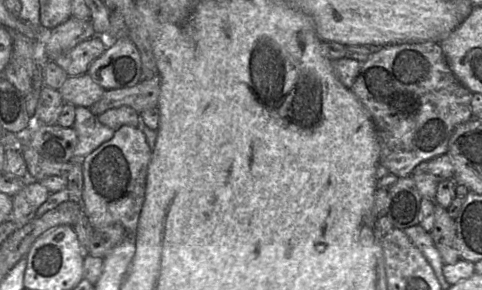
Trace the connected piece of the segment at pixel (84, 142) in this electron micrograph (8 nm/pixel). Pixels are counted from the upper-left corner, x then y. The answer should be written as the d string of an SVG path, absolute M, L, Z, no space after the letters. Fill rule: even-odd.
M76 107L76 116L73 126L78 135L78 144L74 151L74 157L72 161L79 161L83 164L83 159L95 149L97 149L104 142L109 141L115 131L105 125L103 125L98 116L94 115L88 107Z

